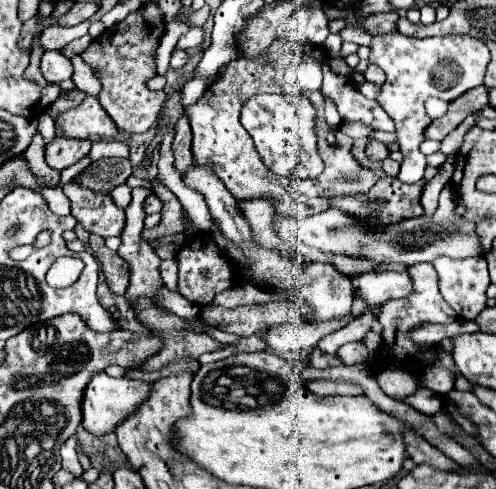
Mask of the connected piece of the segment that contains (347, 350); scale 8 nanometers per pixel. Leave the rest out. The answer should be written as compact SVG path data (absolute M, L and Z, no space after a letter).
M350 342L340 346L340 350L336 352L336 356L342 360L344 366L352 366L352 364L362 364L368 358L368 350L362 342Z

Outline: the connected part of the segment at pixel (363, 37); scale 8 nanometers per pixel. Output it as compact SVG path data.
M350 26L346 30L340 32L340 38L344 42L354 42L358 46L368 46L368 42L372 40L372 34L368 34L364 28L356 28L356 26Z

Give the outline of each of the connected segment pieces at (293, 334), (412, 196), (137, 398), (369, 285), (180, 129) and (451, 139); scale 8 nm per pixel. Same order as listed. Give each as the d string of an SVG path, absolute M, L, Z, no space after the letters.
M348 314L346 318L336 318L316 324L280 324L268 328L264 340L276 352L306 352L312 350L322 336L344 328L352 320L354 316Z
M380 178L376 182L376 186L368 192L368 194L356 194L356 196L340 196L340 198L332 198L332 206L340 208L348 214L354 214L358 220L362 222L384 222L384 224L392 224L404 218L414 218L414 216L422 216L422 204L420 204L420 196L424 186L428 184L428 180L420 180L416 184L402 184L396 178Z
M100 372L92 378L92 382L88 384L88 390L84 390L84 420L82 420L82 426L98 438L112 434L116 430L116 426L120 422L124 422L124 418L136 414L138 406L142 402L146 402L148 396L150 396L150 382L132 380L132 378L112 378L106 372Z
M380 272L362 274L352 278L354 292L362 296L370 308L378 308L388 300L406 298L412 292L412 278L406 272Z
M186 112L180 116L180 120L176 122L176 136L172 142L172 150L174 150L174 168L178 172L186 172L192 164L192 130L188 124L188 116Z
M470 114L456 130L452 130L444 140L442 140L442 152L444 154L456 154L456 150L460 150L460 146L462 146L462 142L464 142L464 134L468 132L468 128L472 126L476 126L476 114Z

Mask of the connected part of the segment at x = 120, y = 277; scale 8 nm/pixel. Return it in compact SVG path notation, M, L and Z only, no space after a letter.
M106 248L106 266L102 267L106 282L110 286L110 292L116 296L124 296L130 280L130 270L128 264L116 254Z

